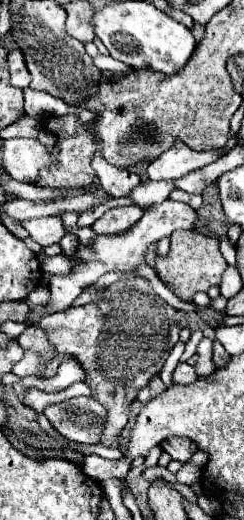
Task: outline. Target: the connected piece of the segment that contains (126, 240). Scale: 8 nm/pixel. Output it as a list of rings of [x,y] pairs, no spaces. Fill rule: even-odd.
[[[163,201],[161,205],[153,205],[151,209],[147,209],[143,213],[143,217],[135,223],[135,227],[131,227],[129,231],[121,233],[121,235],[113,235],[113,237],[103,237],[97,235],[93,241],[93,249],[87,249],[83,245],[79,245],[79,255],[83,259],[83,263],[77,261],[77,257],[69,259],[73,263],[73,273],[69,277],[55,277],[49,275],[49,291],[51,297],[49,301],[43,305],[45,313],[59,313],[65,309],[73,307],[75,297],[91,283],[95,283],[101,275],[109,273],[109,271],[121,271],[121,273],[129,273],[131,269],[135,269],[143,259],[145,259],[145,251],[149,245],[155,245],[161,237],[171,237],[173,231],[177,229],[193,229],[197,223],[197,213],[185,205],[185,203],[177,203],[177,201]]]

